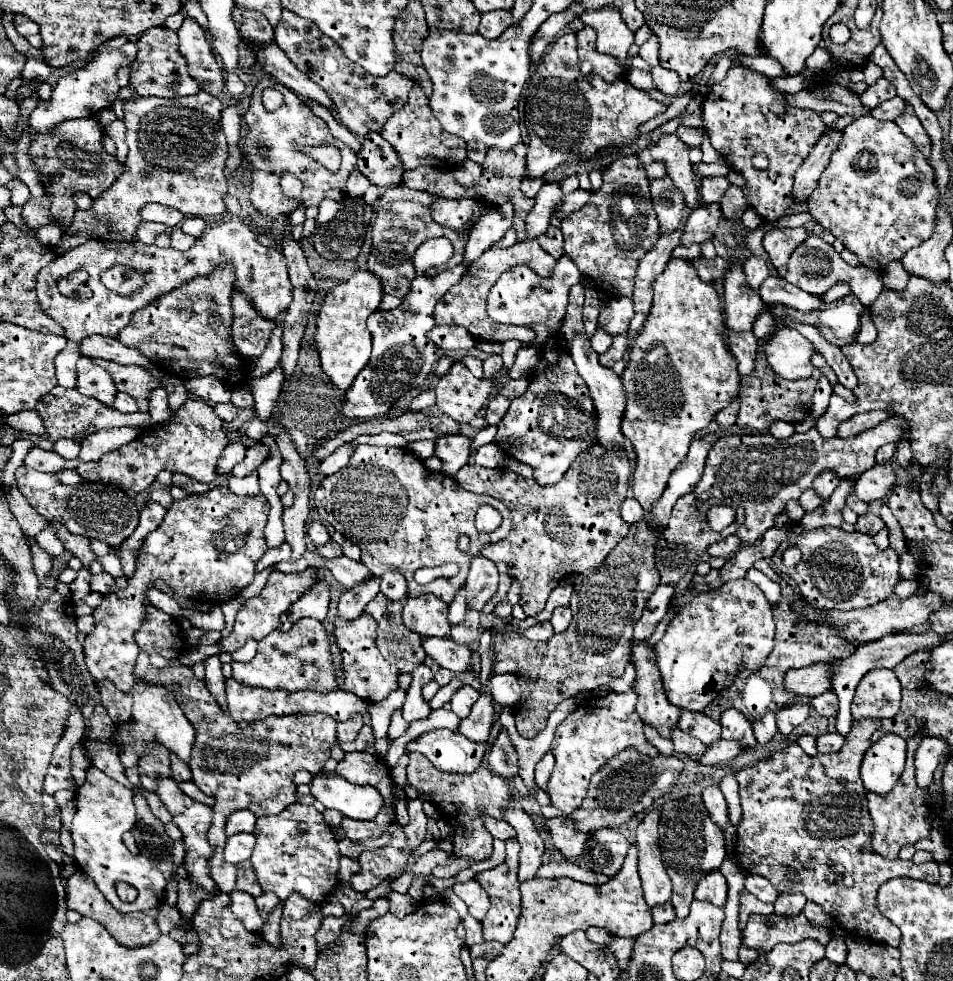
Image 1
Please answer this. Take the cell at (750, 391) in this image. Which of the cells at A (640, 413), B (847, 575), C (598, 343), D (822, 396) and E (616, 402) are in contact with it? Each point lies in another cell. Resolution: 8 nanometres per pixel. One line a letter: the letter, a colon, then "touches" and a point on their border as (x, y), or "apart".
A: touches (740, 387)
B: apart
C: apart
D: touches (812, 396)
E: apart

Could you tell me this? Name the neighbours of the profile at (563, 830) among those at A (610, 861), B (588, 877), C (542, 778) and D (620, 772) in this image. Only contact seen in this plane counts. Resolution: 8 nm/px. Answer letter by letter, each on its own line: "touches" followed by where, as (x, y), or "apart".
A: touches (583, 845)
B: touches (564, 857)
C: apart
D: touches (574, 826)

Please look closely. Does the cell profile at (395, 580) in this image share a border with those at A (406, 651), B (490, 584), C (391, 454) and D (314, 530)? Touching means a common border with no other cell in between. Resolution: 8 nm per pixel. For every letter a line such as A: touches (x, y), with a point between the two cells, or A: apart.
A: touches (399, 599)
B: apart
C: touches (401, 574)
D: apart

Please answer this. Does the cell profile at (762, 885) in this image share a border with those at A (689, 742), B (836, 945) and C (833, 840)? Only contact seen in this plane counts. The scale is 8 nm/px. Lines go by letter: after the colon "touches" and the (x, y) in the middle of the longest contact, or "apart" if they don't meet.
A: apart
B: apart
C: touches (765, 878)

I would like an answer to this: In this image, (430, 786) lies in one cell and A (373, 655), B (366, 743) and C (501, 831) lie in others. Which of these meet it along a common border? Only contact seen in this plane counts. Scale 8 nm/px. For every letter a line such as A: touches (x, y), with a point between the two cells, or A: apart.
A: apart
B: apart
C: touches (484, 824)

